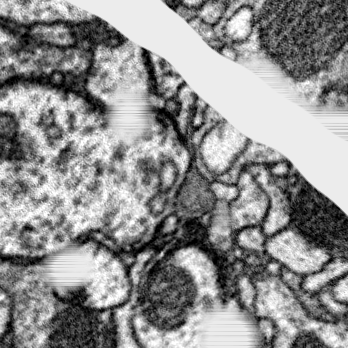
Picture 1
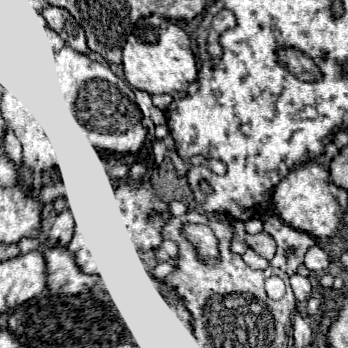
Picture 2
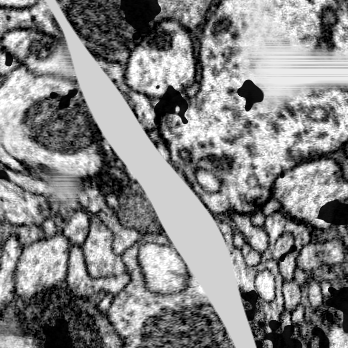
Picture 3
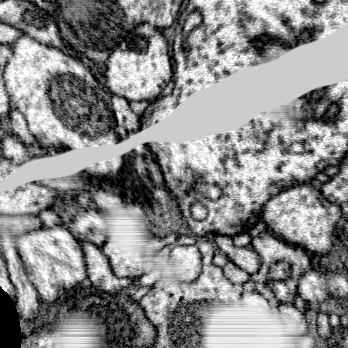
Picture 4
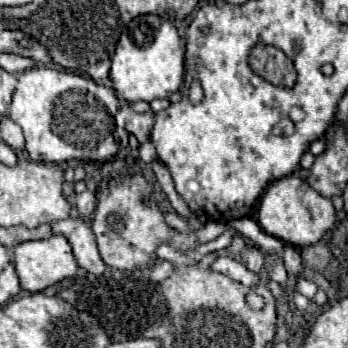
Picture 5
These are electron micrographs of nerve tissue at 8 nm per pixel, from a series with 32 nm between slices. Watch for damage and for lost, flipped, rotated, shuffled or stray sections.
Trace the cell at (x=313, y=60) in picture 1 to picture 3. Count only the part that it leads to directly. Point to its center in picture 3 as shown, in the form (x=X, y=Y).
(x=192, y=340)

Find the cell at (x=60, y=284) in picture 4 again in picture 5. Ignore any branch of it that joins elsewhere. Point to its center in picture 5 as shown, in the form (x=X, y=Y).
(x=40, y=264)

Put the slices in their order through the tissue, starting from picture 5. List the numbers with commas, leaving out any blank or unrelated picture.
5, 2, 4, 3, 1

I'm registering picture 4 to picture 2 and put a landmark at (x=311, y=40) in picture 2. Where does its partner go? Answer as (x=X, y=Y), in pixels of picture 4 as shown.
(x=290, y=21)

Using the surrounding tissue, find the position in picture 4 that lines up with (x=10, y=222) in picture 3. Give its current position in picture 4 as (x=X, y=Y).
(x=2, y=211)

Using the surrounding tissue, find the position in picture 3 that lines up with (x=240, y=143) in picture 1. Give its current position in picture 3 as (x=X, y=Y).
(x=151, y=284)

